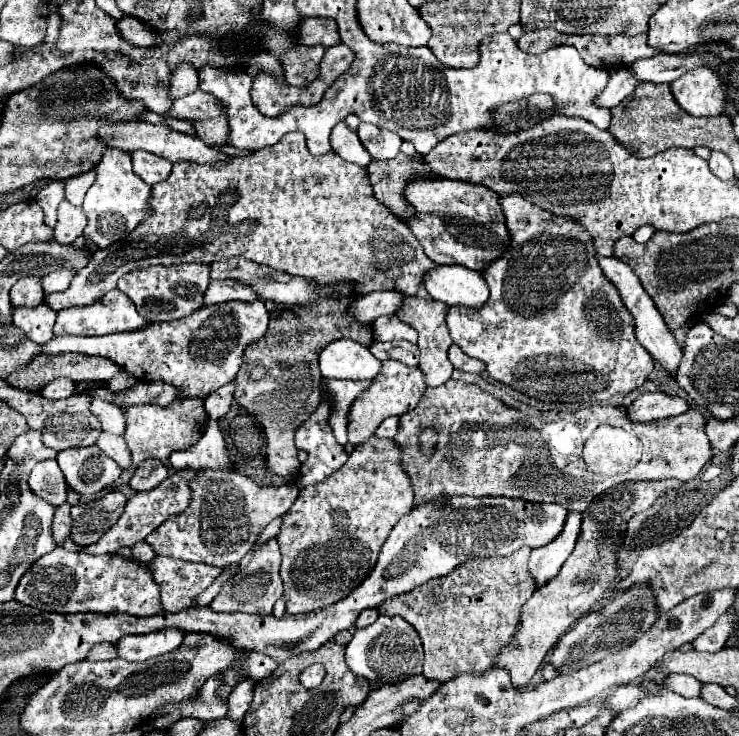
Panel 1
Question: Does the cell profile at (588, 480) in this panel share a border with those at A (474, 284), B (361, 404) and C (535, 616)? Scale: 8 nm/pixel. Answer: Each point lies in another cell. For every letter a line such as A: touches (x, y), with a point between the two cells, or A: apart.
A: apart
B: touches (416, 405)
C: touches (631, 480)

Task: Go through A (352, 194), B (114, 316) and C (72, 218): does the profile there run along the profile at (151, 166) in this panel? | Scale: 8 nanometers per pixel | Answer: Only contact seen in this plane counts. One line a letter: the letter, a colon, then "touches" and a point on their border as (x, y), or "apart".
A: touches (166, 177)
B: apart
C: apart

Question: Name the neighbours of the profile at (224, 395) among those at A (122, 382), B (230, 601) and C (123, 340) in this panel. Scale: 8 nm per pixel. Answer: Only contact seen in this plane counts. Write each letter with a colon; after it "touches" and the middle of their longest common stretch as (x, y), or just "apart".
A: apart
B: apart
C: touches (217, 388)

